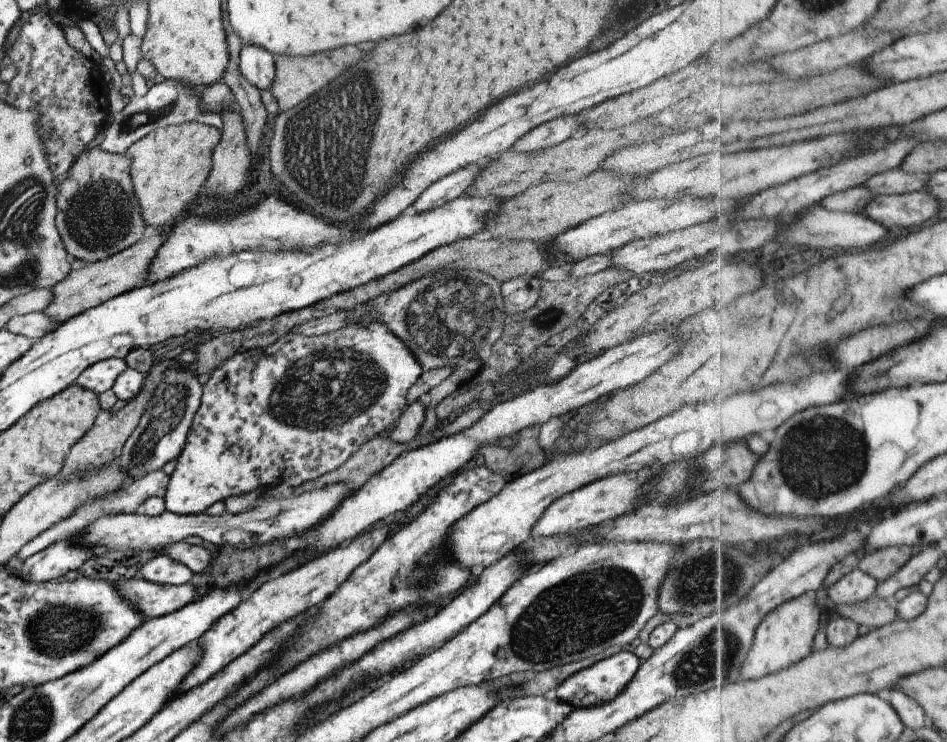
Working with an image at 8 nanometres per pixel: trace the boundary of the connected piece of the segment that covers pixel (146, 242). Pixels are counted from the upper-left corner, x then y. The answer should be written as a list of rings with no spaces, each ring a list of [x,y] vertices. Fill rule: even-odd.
[[[159,234],[142,238],[136,244],[101,261],[86,263],[75,260],[68,276],[51,288],[52,302],[42,312],[59,325],[73,316],[108,302],[115,296],[146,284],[152,259],[155,259],[166,237],[165,234]]]

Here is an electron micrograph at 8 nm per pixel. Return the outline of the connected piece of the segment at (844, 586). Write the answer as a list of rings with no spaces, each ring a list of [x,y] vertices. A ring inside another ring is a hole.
[[[859,568],[834,583],[828,595],[836,605],[853,605],[876,596],[880,585],[874,575]]]

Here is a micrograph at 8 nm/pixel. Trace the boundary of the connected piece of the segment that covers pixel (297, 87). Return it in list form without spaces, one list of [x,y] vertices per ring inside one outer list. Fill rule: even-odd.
[[[356,46],[336,48],[336,52],[322,52],[316,56],[277,56],[276,78],[274,78],[271,93],[278,101],[279,110],[295,108],[300,102],[314,96],[326,84],[330,84],[330,80],[334,80],[346,68],[356,64],[356,60],[360,56],[362,56],[362,52]]]

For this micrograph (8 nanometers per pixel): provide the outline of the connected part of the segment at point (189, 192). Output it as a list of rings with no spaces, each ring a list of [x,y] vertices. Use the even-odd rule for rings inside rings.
[[[189,121],[183,124],[171,125],[156,129],[137,140],[126,155],[132,161],[131,177],[137,202],[141,208],[141,215],[147,225],[157,227],[166,226],[169,223],[175,224],[176,218],[186,212],[188,205],[203,192],[204,184],[210,174],[214,148],[220,142],[221,132],[214,126],[204,123]]]

